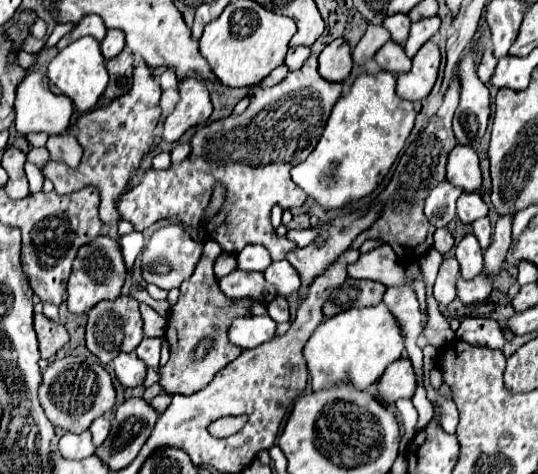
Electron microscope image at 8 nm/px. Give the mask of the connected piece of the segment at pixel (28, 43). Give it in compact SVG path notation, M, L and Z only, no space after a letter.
M25 37L23 41L21 41L21 45L19 45L19 49L21 51L27 51L27 53L39 53L41 51L41 47L43 47L43 39L39 41L39 39L35 39L35 37Z

